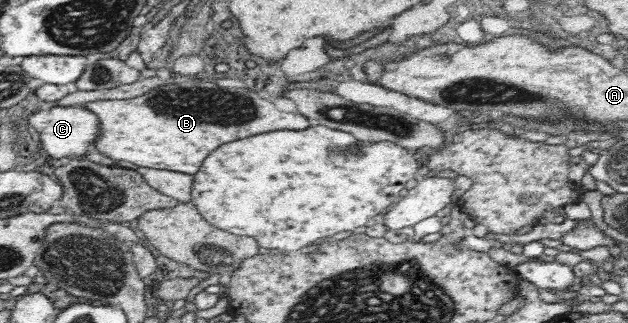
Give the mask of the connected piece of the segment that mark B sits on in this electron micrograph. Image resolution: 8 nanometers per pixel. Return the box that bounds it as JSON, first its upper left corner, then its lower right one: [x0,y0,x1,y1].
[78,77,308,174]

